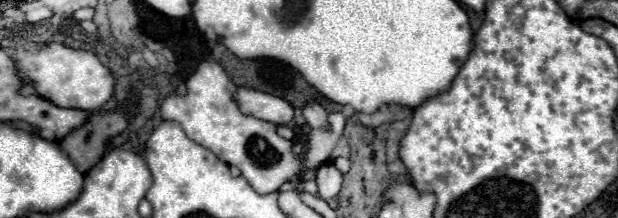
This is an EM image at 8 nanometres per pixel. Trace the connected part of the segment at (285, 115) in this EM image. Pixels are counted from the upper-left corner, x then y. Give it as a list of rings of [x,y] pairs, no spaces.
[[[238,87],[232,97],[244,115],[252,115],[254,119],[270,121],[274,125],[286,125],[294,117],[294,109],[288,101],[274,97],[270,93],[260,93],[248,87]]]

